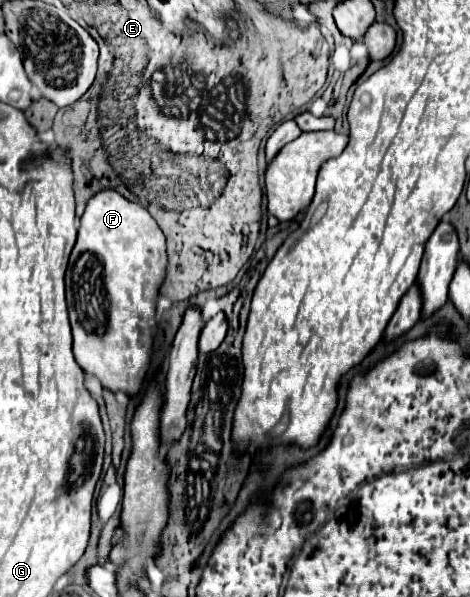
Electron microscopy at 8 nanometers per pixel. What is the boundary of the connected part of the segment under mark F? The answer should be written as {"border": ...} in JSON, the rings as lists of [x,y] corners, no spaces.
{"border":[[[100,191],[90,201],[80,219],[78,241],[72,249],[66,269],[66,301],[74,337],[74,357],[84,373],[96,377],[104,389],[136,397],[142,389],[150,367],[154,327],[156,327],[156,297],[166,277],[168,255],[166,237],[154,217],[138,203],[130,203],[116,191]]]}

